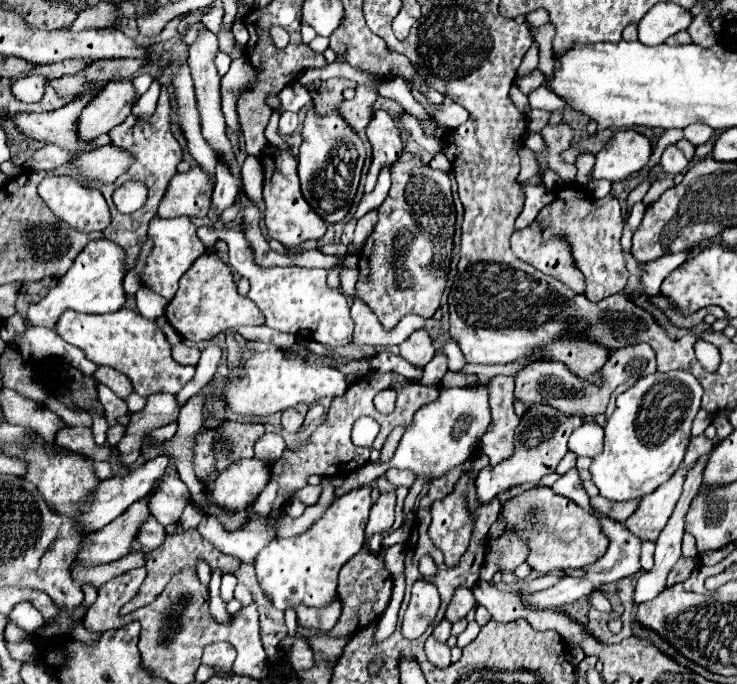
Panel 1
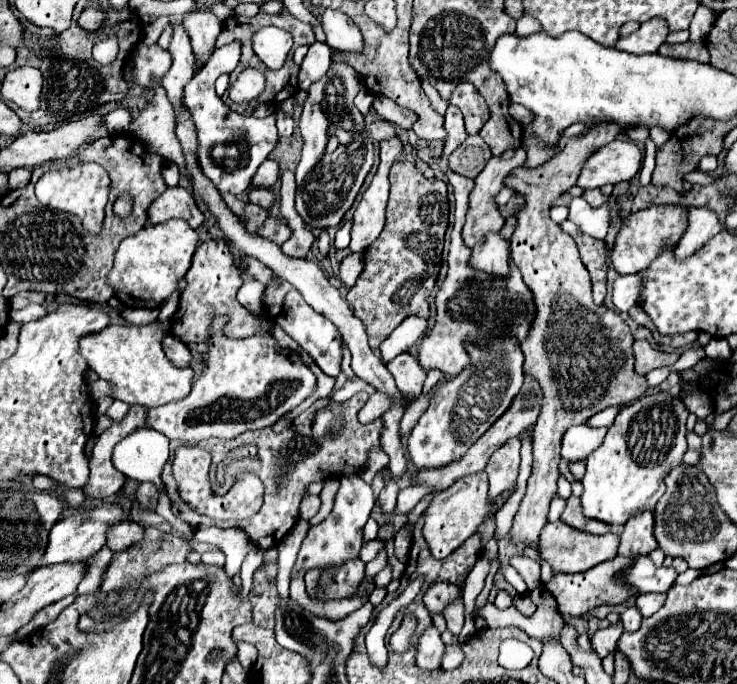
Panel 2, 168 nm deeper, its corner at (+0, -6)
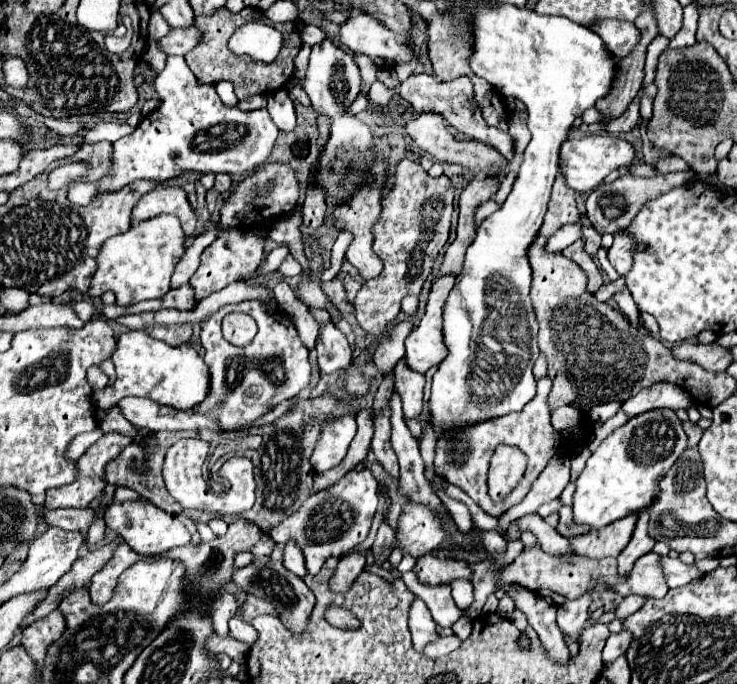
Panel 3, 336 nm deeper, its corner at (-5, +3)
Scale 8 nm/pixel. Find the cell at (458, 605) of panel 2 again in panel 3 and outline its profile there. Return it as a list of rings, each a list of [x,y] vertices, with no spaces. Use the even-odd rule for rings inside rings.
[[[461,617],[451,628],[454,634],[461,638],[461,640],[466,640],[467,636],[471,634],[471,620],[466,617]]]

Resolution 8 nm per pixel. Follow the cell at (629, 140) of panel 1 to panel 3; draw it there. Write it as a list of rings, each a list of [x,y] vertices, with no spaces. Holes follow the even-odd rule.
[[[593,134],[585,138],[571,138],[561,146],[561,170],[567,178],[567,186],[577,192],[595,190],[603,178],[623,166],[631,166],[635,160],[635,146],[623,138],[615,138],[609,134]]]

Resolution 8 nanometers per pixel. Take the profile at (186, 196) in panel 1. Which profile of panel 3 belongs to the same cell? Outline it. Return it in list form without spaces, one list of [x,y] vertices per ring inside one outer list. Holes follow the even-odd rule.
[[[157,186],[147,192],[139,204],[133,208],[135,220],[147,220],[159,214],[173,214],[181,220],[181,226],[187,236],[195,232],[197,216],[187,200],[187,192],[181,186]]]

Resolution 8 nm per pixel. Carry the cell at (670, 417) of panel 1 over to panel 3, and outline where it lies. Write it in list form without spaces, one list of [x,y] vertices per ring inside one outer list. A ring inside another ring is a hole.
[[[655,408],[633,416],[599,444],[599,448],[589,456],[585,470],[579,474],[573,496],[575,522],[599,530],[619,518],[645,510],[657,496],[661,478],[685,448],[687,438],[675,410]]]

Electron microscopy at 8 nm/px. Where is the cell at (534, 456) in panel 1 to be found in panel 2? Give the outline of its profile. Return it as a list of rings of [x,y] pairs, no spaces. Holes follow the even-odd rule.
[[[472,473],[466,475],[464,479],[458,479],[452,487],[434,493],[434,499],[430,501],[428,509],[424,511],[424,525],[422,525],[422,535],[428,543],[430,553],[436,559],[448,557],[454,549],[458,549],[474,531],[476,527],[484,521],[488,513],[494,513],[496,507],[492,507],[486,501],[488,485],[486,485],[486,475],[484,473]]]

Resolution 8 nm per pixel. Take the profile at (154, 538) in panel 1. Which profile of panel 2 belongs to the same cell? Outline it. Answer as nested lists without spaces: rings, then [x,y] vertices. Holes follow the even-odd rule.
[[[122,521],[116,523],[114,527],[108,529],[106,535],[106,545],[112,551],[122,551],[124,547],[128,547],[130,543],[138,543],[144,537],[144,527],[140,523],[132,523],[132,521]]]

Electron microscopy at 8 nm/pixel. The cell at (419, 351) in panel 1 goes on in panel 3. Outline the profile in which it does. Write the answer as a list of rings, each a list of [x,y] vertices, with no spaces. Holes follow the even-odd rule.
[[[405,360],[397,362],[395,366],[395,390],[399,392],[403,400],[403,414],[405,418],[417,418],[423,408],[423,386],[425,386],[425,376],[417,374],[415,370],[409,370],[405,366]]]

